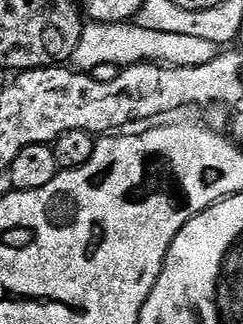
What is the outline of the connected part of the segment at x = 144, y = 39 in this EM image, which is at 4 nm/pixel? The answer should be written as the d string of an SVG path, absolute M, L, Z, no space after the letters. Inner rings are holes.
M88 22L84 25L82 38L74 50L70 64L71 67L77 70L91 70L94 66L102 66L103 64L118 64L121 66L129 64L162 64L185 68L186 66L206 66L206 62L214 62L214 58L218 58L221 51L221 45L209 40L183 34L162 34L159 30L142 30L142 26L138 26L134 22L121 22L118 24Z

